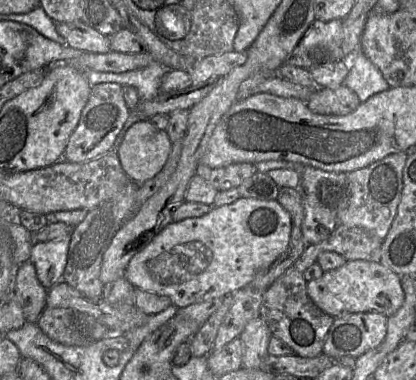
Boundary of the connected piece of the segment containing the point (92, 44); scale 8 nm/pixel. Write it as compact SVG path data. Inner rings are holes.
M82 21L56 24L57 31L64 38L65 44L74 49L92 53L111 51L109 36L101 34Z

